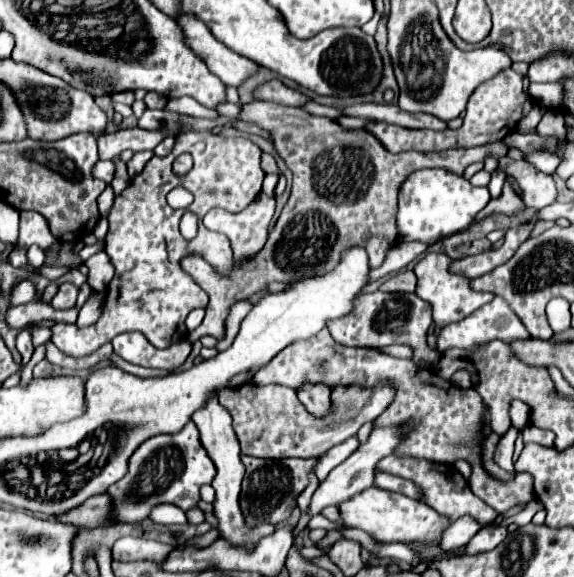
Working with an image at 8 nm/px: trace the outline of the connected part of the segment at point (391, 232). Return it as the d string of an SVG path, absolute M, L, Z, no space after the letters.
M261 100L243 104L241 120L255 122L271 132L277 154L293 172L293 188L289 202L267 236L265 246L243 262L233 260L227 276L219 274L201 254L189 254L181 260L183 270L209 294L205 318L201 326L189 334L191 342L205 334L223 338L223 322L231 304L245 300L275 280L291 282L303 276L325 274L339 262L341 250L349 246L367 248L369 264L373 268L381 266L387 250L397 244L397 192L407 174L421 168L445 168L461 176L471 162L483 162L487 154L495 158L503 158L507 154L503 142L479 148L451 148L443 152L391 154L365 128L343 128L337 120L327 116L315 116L297 106L289 108Z

